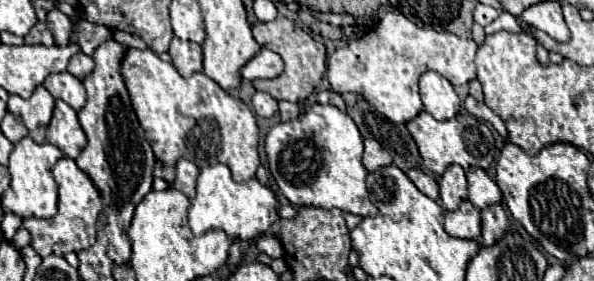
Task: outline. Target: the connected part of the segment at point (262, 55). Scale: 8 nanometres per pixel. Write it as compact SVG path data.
M262 49L258 55L254 55L242 69L240 75L242 79L272 79L278 77L280 71L284 69L284 63L280 59L280 55L276 55L270 49Z

